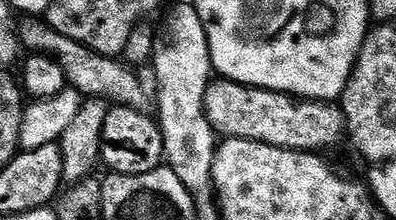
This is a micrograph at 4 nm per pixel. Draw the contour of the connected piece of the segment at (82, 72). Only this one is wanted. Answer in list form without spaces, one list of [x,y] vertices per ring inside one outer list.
[[[44,33],[23,34],[23,44],[25,46],[44,45],[48,41],[47,56],[54,57],[59,61],[67,84],[79,91],[81,95],[85,95],[90,99],[95,97],[113,99],[113,96],[116,105],[128,105],[131,109],[139,109],[141,111],[151,110],[151,105],[153,108],[153,98],[152,101],[148,98],[148,93],[144,90],[143,83],[128,71],[129,66],[123,60],[103,57],[103,55],[94,52],[90,47],[86,47],[61,33]]]

